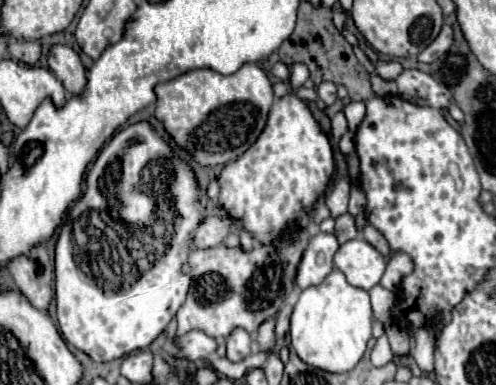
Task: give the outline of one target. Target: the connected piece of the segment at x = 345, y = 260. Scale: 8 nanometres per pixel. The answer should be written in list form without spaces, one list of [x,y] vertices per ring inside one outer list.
[[[360,237],[340,245],[334,255],[334,265],[346,275],[350,285],[366,291],[378,285],[386,271],[386,259]]]

